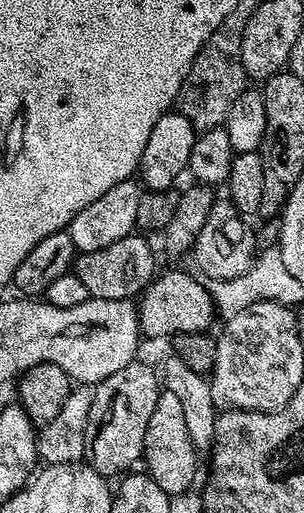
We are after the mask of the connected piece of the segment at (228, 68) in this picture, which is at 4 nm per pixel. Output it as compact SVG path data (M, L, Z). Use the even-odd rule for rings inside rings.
M220 38L210 41L209 47L195 61L187 77L181 82L179 96L174 107L180 116L187 119L195 128L196 133L208 132L220 127L229 114L229 106L237 102L237 98L248 87L249 80L239 63L238 55L223 52L227 44Z

